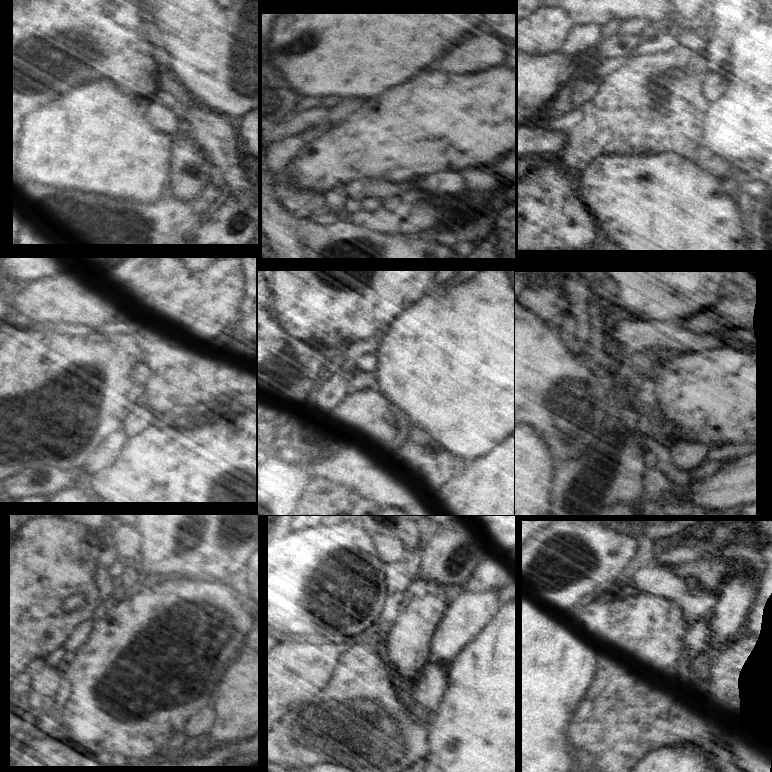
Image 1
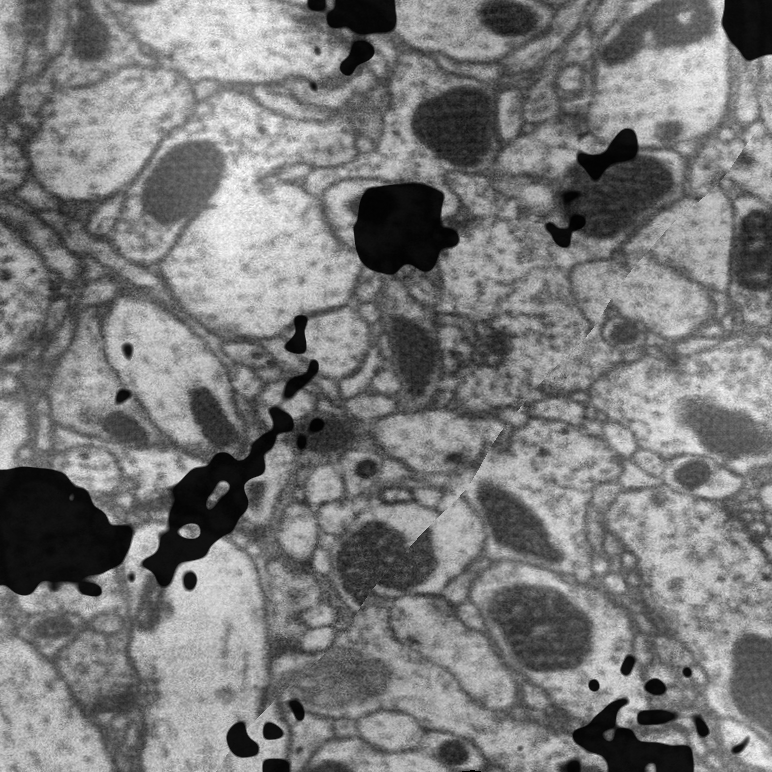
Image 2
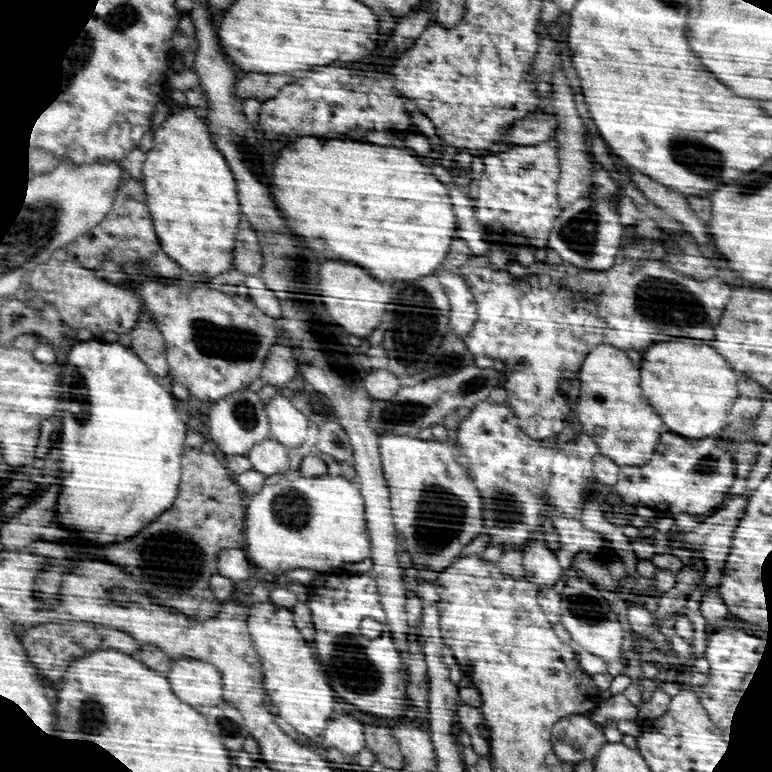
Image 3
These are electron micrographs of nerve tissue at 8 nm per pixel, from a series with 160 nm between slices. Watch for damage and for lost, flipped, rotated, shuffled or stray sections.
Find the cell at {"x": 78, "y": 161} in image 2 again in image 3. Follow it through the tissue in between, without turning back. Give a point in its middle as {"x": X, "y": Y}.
{"x": 305, "y": 20}

